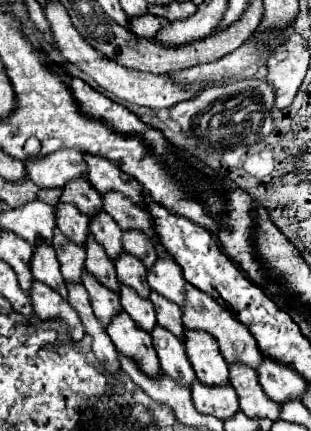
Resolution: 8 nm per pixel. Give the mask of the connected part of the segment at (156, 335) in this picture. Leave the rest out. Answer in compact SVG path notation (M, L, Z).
M156 325L156 331L152 331L152 341L158 353L162 371L182 387L192 387L196 375L192 365L186 359L184 343L176 339L170 331L164 331L160 325Z

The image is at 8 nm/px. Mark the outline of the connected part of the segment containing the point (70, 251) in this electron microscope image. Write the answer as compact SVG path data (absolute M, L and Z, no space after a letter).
M58 229L54 231L54 241L52 247L56 249L58 261L60 261L60 271L68 283L80 283L82 273L84 273L84 261L86 261L86 251L80 245L74 245L68 241Z

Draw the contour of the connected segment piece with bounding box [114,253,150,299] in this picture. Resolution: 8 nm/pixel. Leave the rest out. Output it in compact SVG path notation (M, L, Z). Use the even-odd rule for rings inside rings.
M124 253L120 259L116 259L116 273L118 273L118 279L122 285L128 285L132 287L142 299L148 299L150 297L150 287L148 287L148 281L146 281L146 267L140 263L140 259Z

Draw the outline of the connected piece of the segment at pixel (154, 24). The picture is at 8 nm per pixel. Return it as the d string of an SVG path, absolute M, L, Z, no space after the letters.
M142 15L142 17L136 17L136 19L130 19L132 23L132 29L136 35L140 37L146 37L146 39L152 39L160 33L160 29L164 29L168 25L168 21L164 17L156 17L156 15Z

